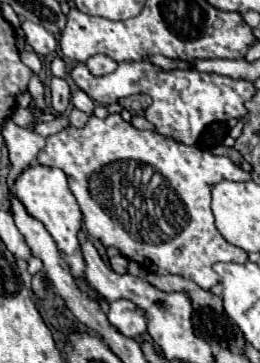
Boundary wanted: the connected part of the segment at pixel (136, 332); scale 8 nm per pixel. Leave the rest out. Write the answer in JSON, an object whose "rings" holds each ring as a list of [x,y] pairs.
{"rings":[[[122,298],[110,304],[108,320],[112,326],[116,326],[124,336],[130,338],[142,338],[146,334],[148,316],[142,308],[138,308],[134,302]]]}

